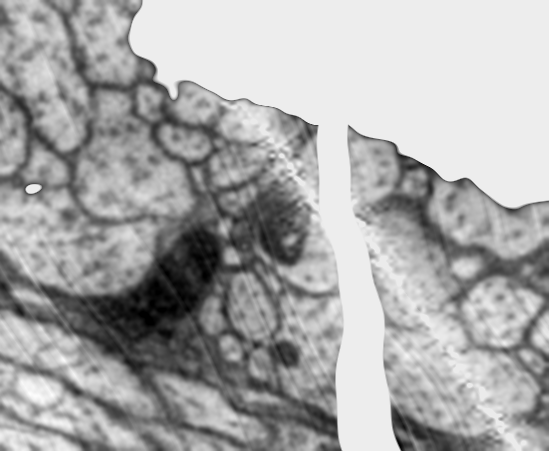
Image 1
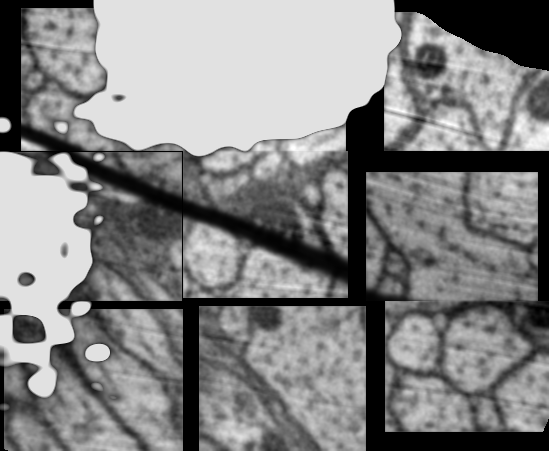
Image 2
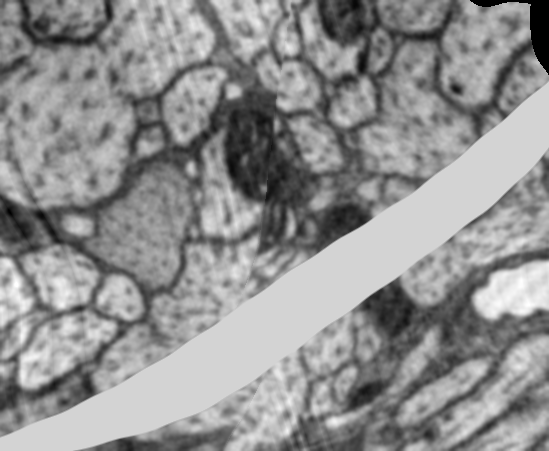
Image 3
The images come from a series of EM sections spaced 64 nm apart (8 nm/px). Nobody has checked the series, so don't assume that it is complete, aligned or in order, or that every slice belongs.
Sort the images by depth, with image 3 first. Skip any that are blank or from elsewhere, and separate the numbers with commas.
3, 2, 1

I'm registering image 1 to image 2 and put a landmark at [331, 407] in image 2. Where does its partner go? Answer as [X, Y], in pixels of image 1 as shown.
[409, 384]

